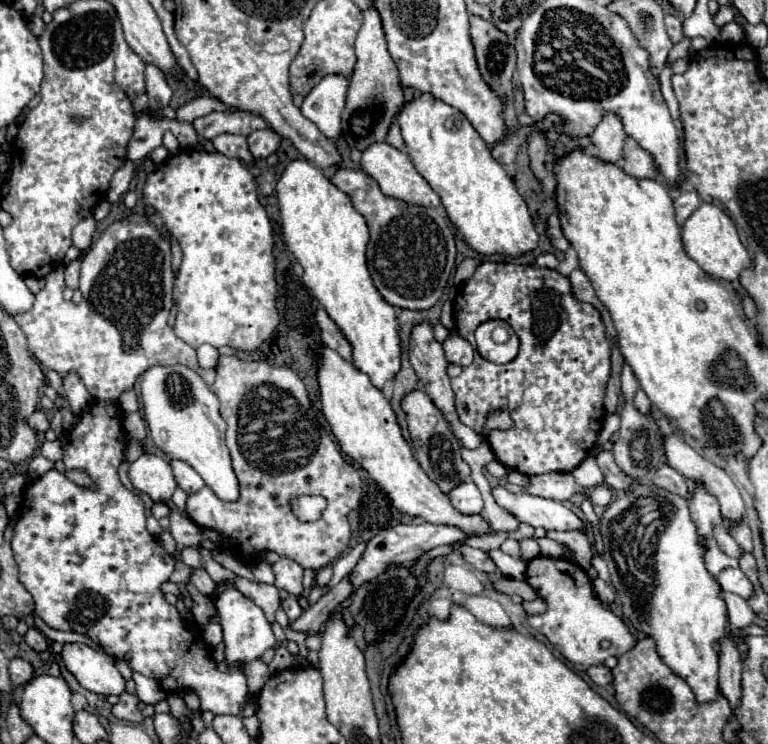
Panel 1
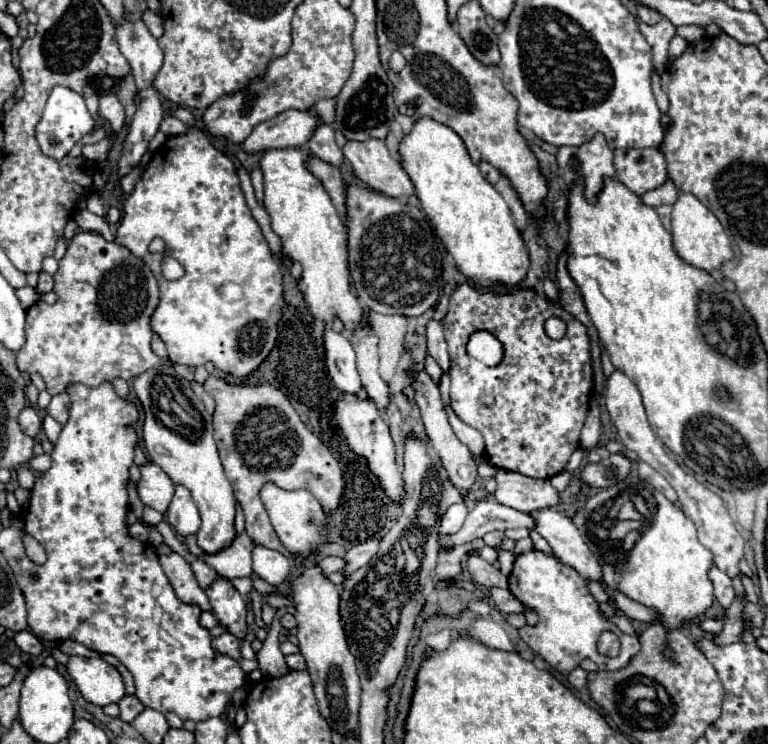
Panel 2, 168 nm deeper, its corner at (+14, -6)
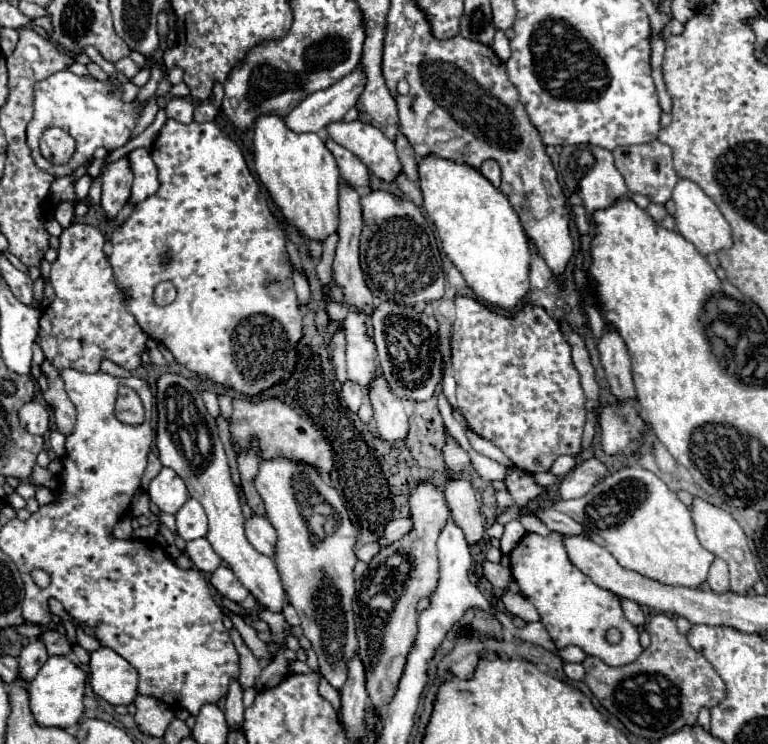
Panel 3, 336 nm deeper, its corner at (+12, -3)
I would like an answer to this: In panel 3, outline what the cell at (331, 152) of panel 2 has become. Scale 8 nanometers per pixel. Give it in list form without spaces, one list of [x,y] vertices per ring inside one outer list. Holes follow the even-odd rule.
[[[327,140],[327,148],[333,152],[333,156],[339,164],[341,178],[347,186],[351,186],[351,188],[367,188],[369,186],[369,170],[353,152],[349,152],[347,148],[339,146],[333,140]]]

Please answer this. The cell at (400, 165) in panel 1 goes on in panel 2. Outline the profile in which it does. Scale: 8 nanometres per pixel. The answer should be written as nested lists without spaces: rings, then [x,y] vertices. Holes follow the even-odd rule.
[[[381,139],[347,141],[343,147],[345,159],[351,163],[353,173],[371,189],[393,197],[407,199],[415,195],[415,187],[401,163],[393,159]]]

